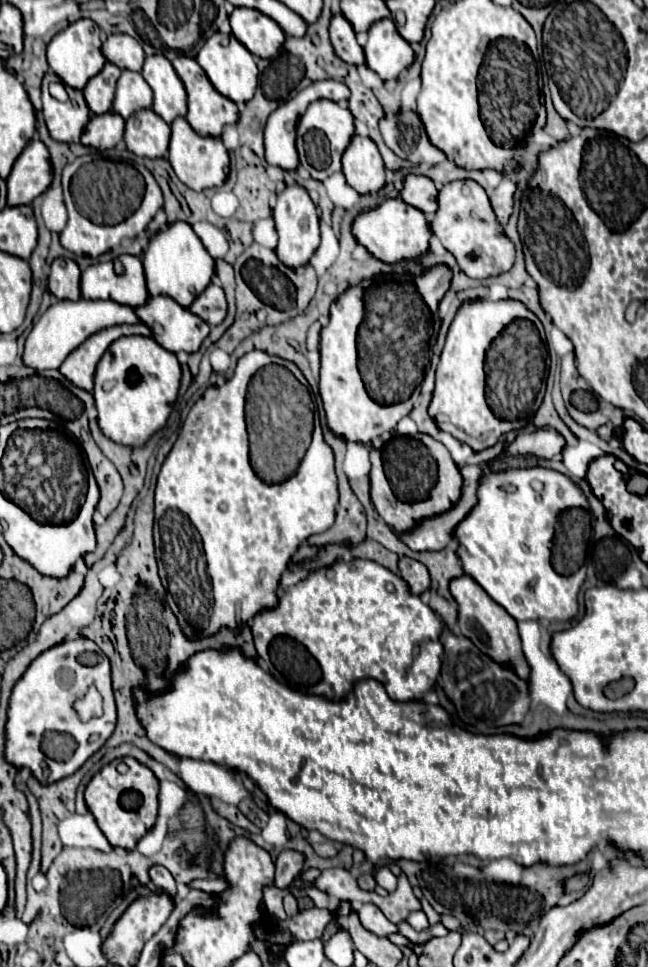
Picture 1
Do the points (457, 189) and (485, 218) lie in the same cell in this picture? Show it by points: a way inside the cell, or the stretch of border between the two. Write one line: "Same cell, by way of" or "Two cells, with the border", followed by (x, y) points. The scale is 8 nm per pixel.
Same cell, by way of (461, 198)

